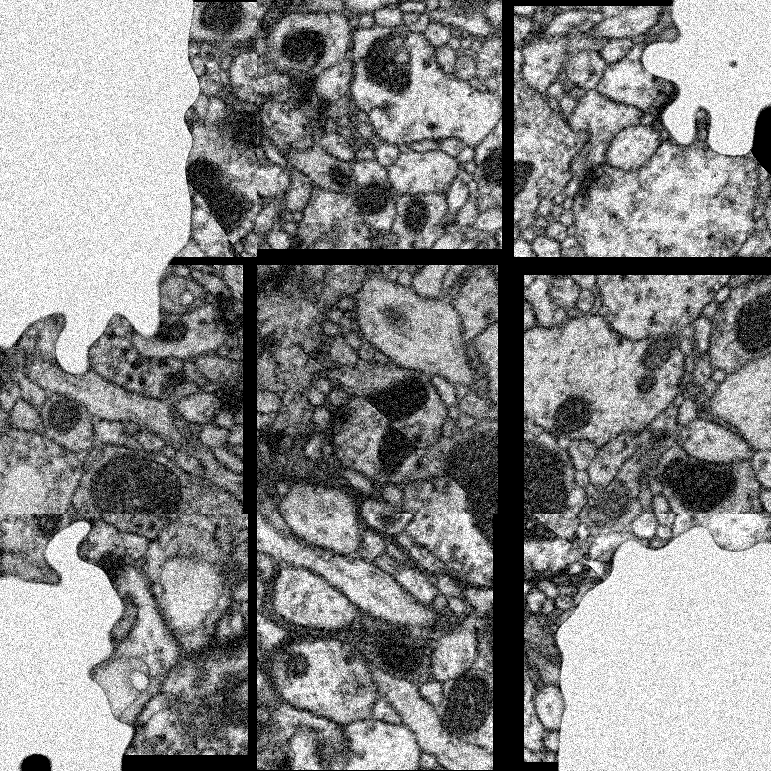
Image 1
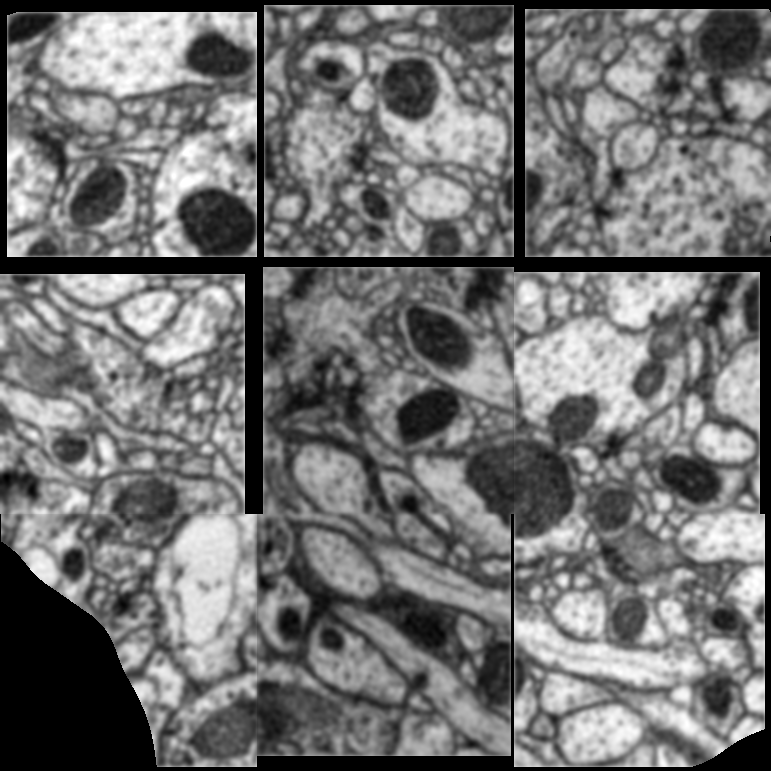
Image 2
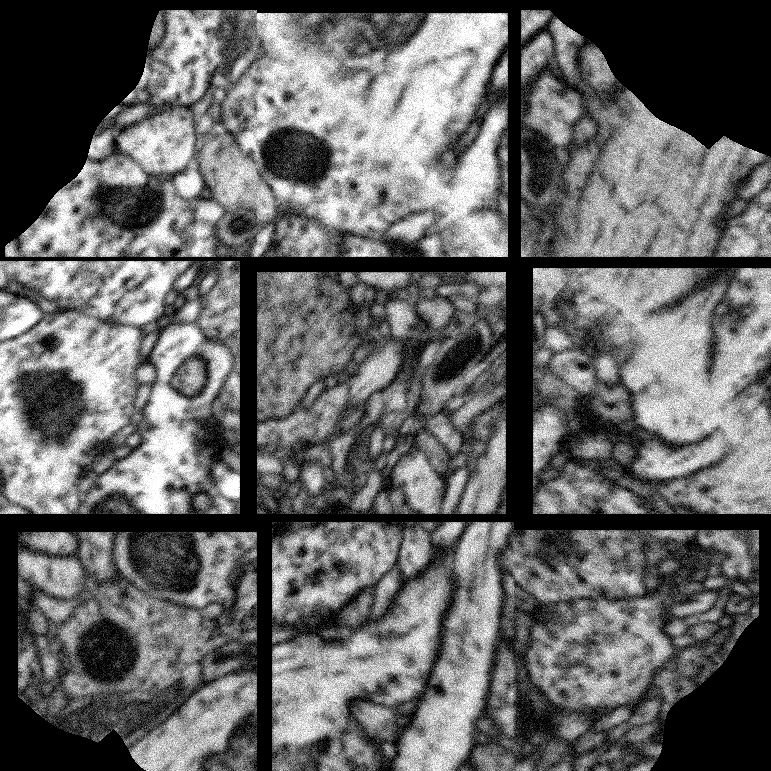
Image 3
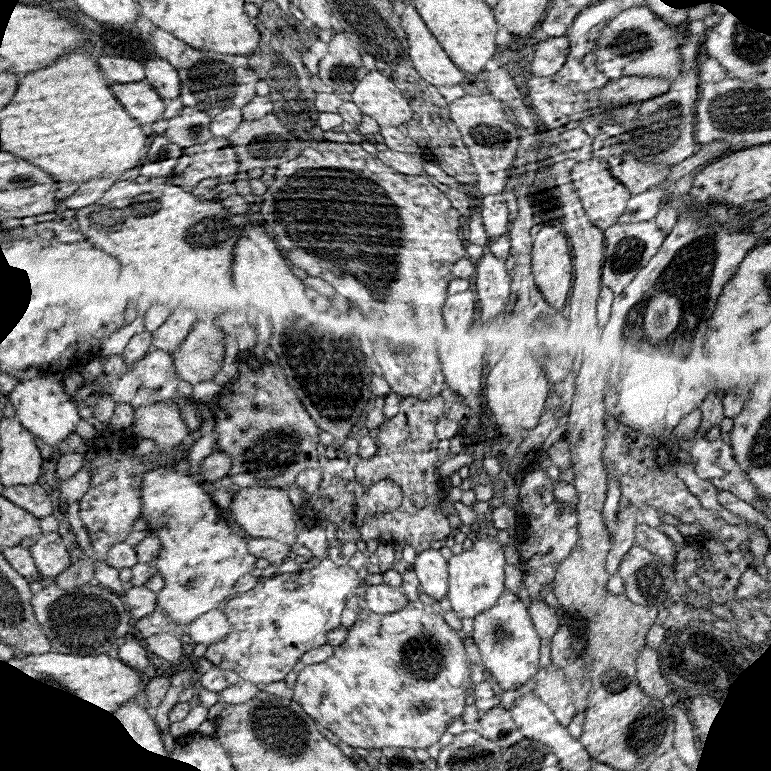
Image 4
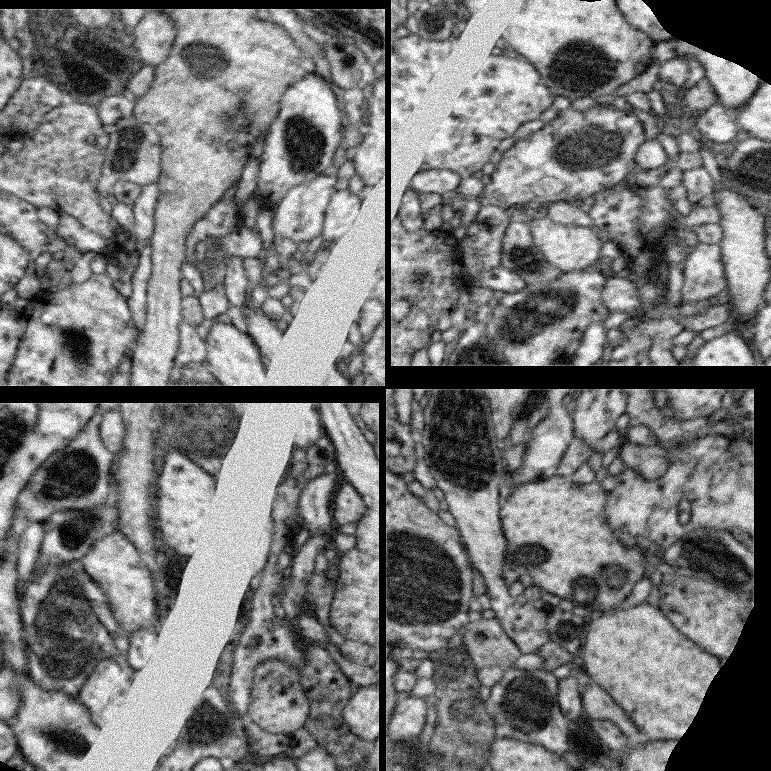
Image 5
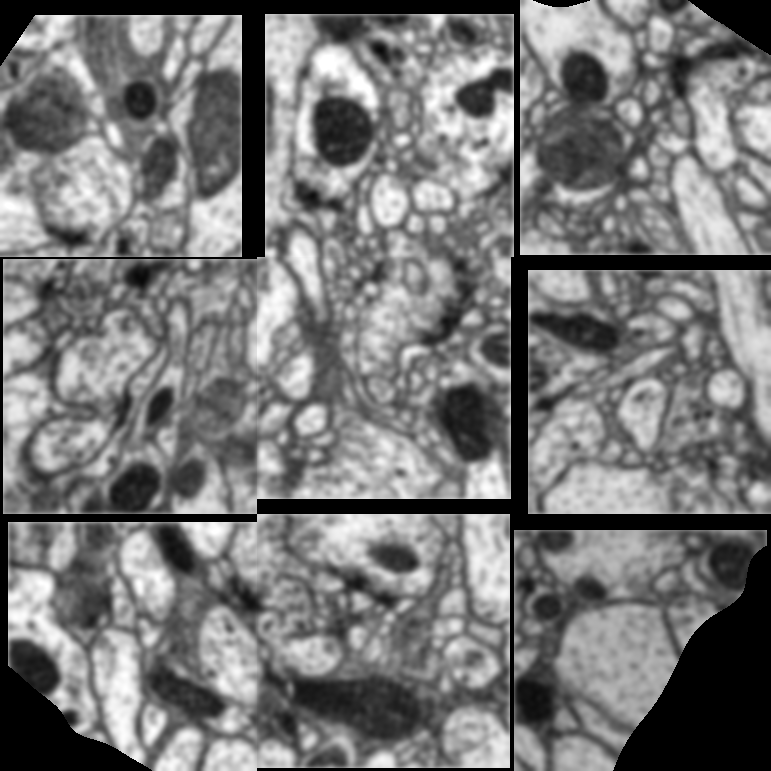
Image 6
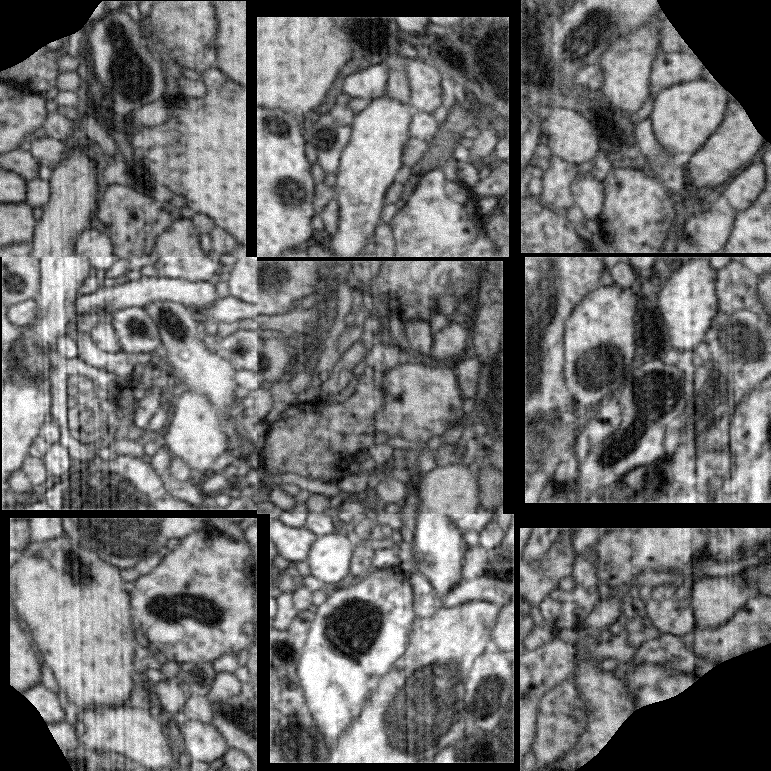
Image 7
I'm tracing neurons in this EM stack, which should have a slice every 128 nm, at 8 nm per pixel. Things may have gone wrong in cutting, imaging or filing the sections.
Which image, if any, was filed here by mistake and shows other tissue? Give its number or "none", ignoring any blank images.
3

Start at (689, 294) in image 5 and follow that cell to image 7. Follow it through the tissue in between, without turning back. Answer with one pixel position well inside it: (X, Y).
(121, 363)

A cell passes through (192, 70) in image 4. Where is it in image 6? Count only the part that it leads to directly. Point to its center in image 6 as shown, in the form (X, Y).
(476, 666)

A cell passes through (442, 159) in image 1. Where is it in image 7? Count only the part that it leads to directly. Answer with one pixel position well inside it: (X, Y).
(198, 433)

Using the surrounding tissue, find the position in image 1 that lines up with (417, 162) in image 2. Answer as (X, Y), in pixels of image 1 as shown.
(393, 134)

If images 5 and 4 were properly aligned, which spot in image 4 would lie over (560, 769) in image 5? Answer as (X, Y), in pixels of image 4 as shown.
(173, 24)

